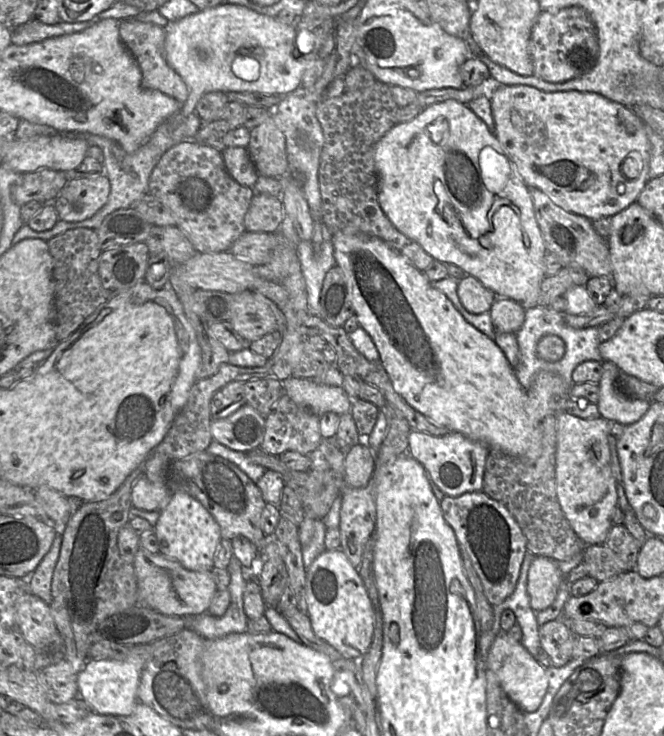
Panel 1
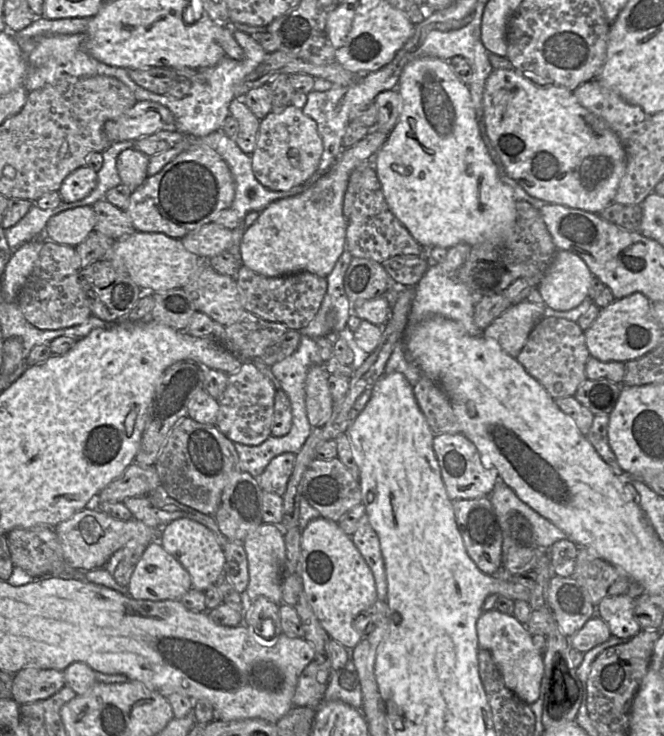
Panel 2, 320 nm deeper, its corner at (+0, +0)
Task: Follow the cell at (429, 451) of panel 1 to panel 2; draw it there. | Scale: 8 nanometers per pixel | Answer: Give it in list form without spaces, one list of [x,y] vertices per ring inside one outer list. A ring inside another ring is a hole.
[[[462,433],[434,435],[433,449],[439,463],[441,477],[449,499],[474,499],[490,497],[497,480],[498,470],[478,452],[476,446]]]

